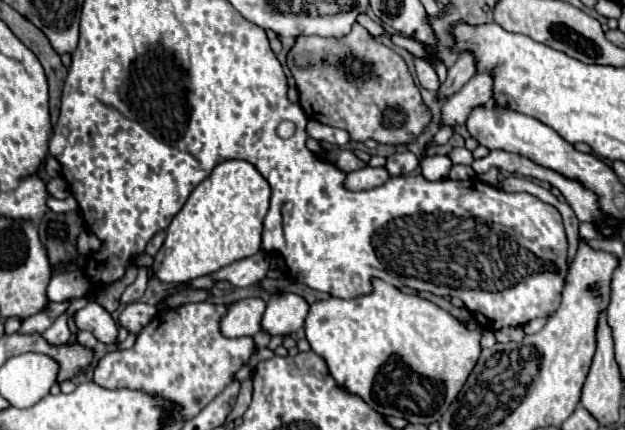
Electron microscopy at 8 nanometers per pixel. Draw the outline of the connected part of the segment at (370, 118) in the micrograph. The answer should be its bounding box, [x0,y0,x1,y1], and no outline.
[287,24,431,144]

